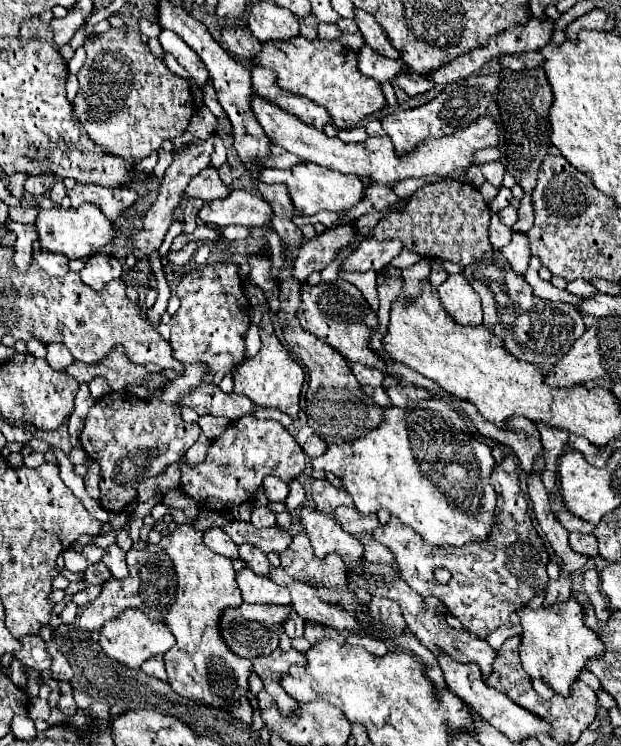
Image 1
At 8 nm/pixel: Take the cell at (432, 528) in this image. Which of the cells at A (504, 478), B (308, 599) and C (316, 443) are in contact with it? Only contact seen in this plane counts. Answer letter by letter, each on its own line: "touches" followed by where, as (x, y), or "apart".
A: touches (466, 542)
B: apart
C: touches (320, 454)

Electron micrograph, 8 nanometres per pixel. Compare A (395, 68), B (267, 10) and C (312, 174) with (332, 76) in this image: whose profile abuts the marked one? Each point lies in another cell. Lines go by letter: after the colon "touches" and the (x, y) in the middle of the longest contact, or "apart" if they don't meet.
A: touches (362, 72)
B: touches (280, 40)
C: apart

